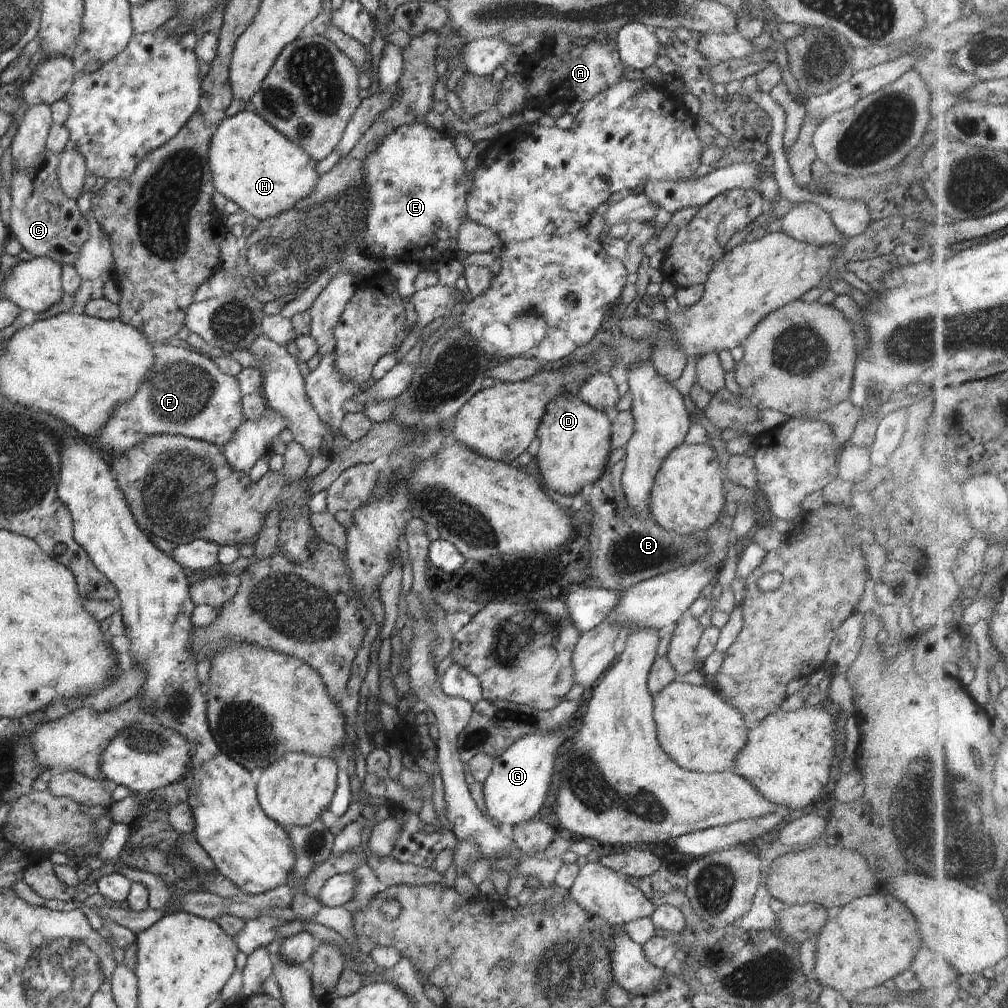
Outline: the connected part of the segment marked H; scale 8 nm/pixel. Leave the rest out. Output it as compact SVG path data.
M252 110L225 117L216 126L208 146L213 190L260 221L280 216L314 192L319 178L316 164L298 144L290 142Z

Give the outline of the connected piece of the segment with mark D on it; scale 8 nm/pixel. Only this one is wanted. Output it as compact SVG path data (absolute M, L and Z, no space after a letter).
M569 391L546 404L536 436L540 442L536 461L544 484L549 490L565 496L582 492L584 486L594 484L602 476L612 450L611 422L607 414L582 402Z

